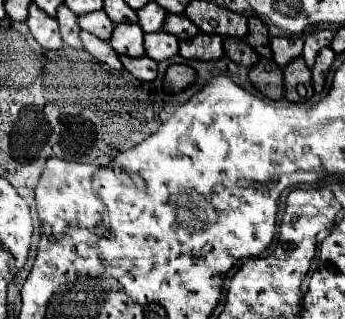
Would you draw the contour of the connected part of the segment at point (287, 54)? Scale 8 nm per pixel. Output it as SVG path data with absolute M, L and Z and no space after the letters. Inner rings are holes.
M272 38L270 40L270 48L274 52L274 62L278 66L286 66L292 58L300 56L302 52L302 38L294 38L294 40L288 40L288 38Z

